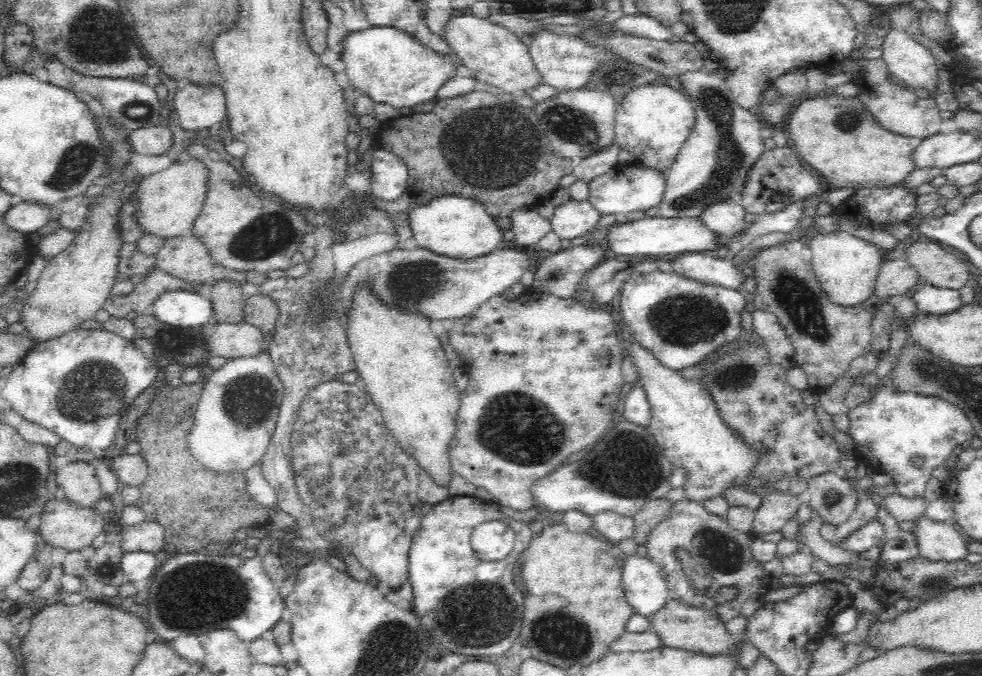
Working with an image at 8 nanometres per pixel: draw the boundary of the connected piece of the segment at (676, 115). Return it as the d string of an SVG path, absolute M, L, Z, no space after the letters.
M640 86L633 88L619 103L615 114L615 144L632 152L638 162L667 171L696 124L694 107L679 88Z

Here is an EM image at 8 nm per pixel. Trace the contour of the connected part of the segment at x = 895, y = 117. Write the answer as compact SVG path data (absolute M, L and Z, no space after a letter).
M881 58L866 60L857 78L857 93L855 100L865 106L884 130L901 134L905 137L913 137L916 142L928 136L934 136L940 132L942 116L934 98L928 96L918 98L911 88L900 87L900 84L888 80L888 65Z

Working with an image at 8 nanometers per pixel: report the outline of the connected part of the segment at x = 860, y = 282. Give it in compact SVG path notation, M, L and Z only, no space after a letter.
M847 231L832 232L828 236L816 234L811 237L809 248L812 250L812 273L832 304L842 307L872 306L880 267L884 264L884 250Z

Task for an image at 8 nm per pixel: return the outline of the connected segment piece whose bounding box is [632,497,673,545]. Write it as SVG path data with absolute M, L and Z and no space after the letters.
M665 497L654 499L646 502L646 505L632 516L635 527L633 540L636 544L639 545L646 542L652 530L656 528L655 526L658 526L658 523L668 516L672 505L673 502L670 502Z

